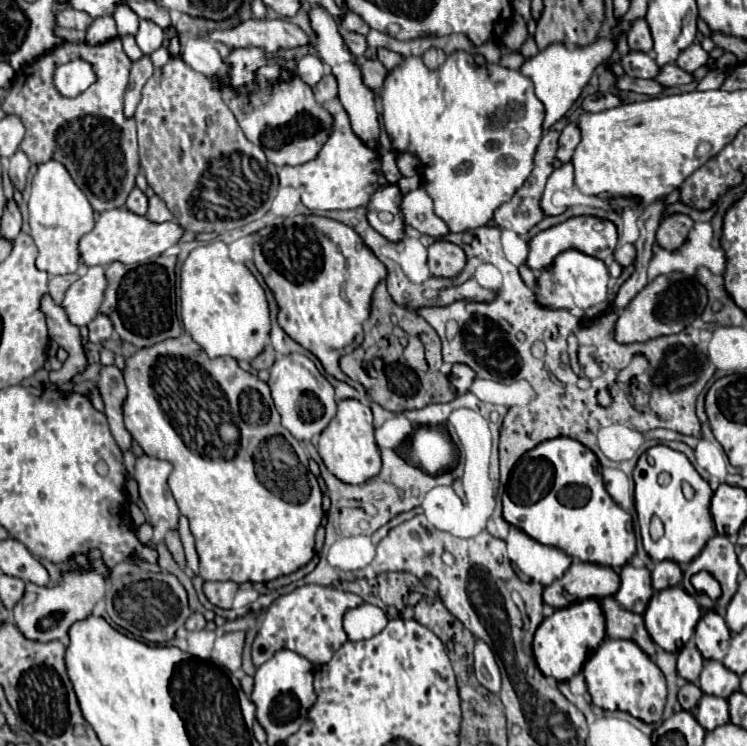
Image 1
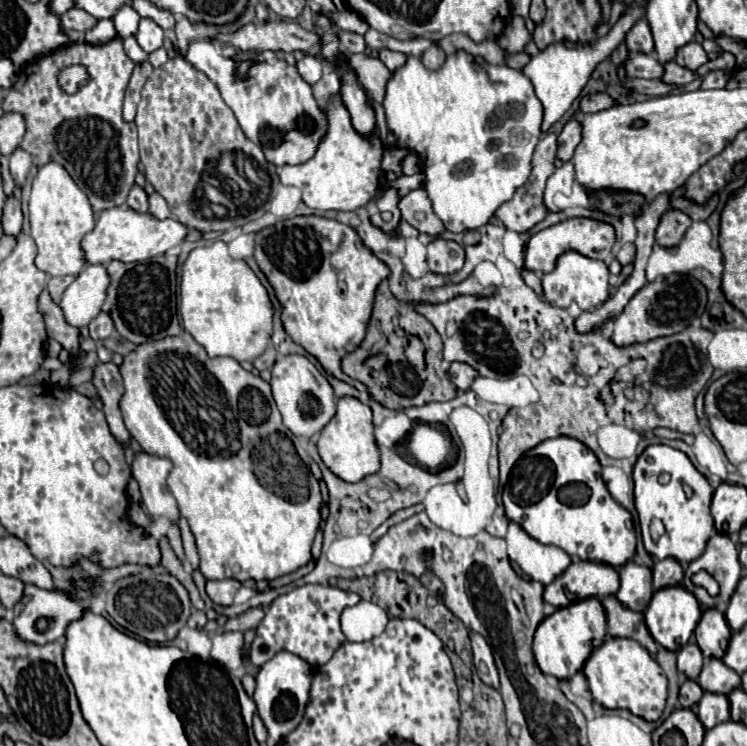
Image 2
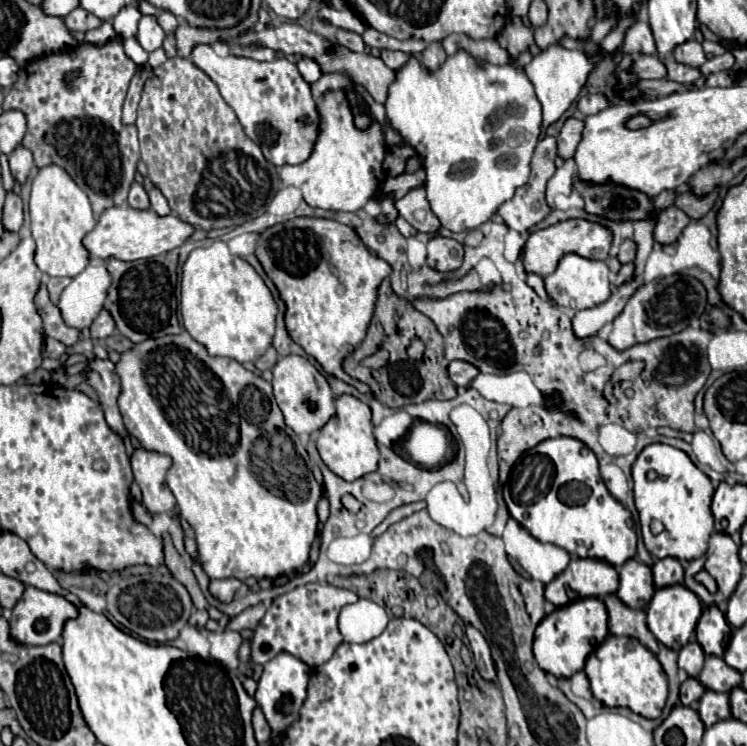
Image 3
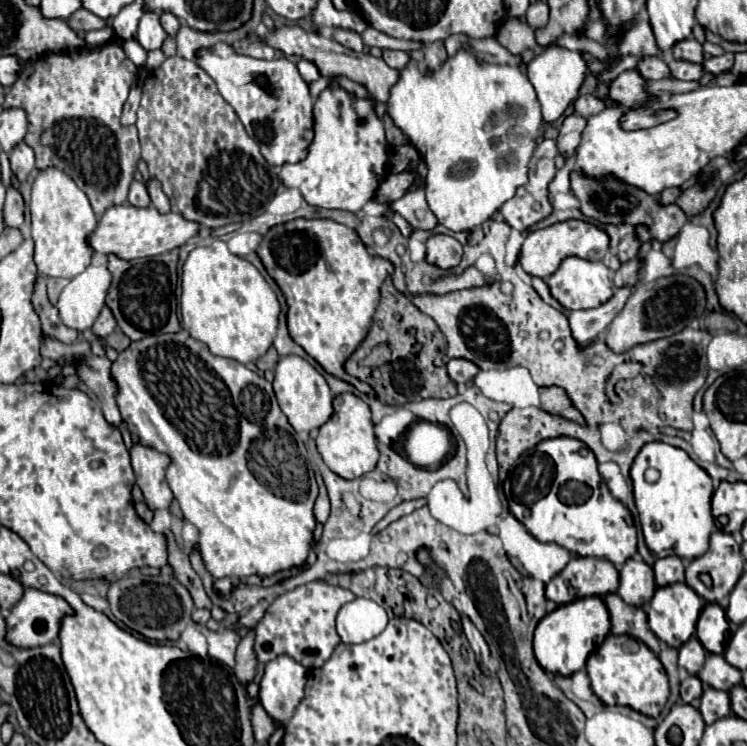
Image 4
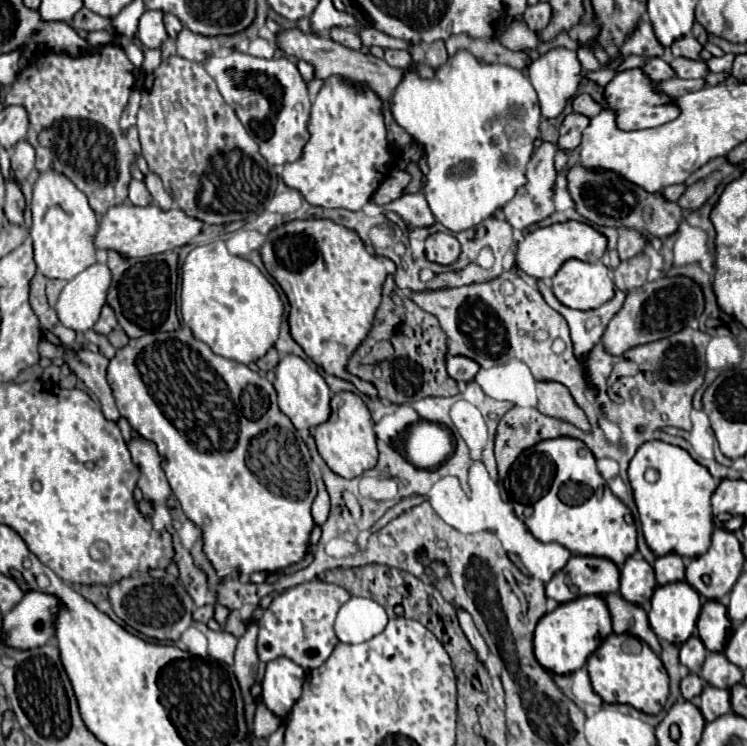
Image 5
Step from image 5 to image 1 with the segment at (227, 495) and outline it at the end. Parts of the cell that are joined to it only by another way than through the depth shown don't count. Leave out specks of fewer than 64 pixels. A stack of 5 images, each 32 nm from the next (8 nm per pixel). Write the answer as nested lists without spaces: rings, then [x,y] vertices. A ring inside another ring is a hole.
[[[184,332],[178,338],[168,338],[158,344],[140,348],[136,354],[126,358],[126,366],[122,370],[124,382],[128,388],[126,400],[122,404],[124,410],[124,424],[132,438],[142,446],[144,454],[168,460],[172,462],[174,470],[168,478],[168,486],[172,496],[176,498],[176,504],[180,508],[180,514],[184,514],[190,522],[190,530],[196,538],[196,550],[200,556],[200,576],[204,580],[234,580],[238,584],[242,582],[270,582],[278,576],[286,576],[296,572],[300,566],[306,566],[314,552],[314,534],[322,522],[322,492],[318,486],[316,476],[308,470],[308,456],[302,444],[280,424],[280,414],[274,408],[270,388],[266,382],[262,382],[258,376],[242,370],[234,358],[208,358],[204,348],[200,348],[188,332]]]

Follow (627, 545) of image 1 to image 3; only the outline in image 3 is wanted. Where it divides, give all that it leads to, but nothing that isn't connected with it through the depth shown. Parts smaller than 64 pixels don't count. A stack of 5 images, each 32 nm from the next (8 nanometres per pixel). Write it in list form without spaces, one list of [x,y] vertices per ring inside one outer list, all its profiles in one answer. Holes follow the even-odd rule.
[[[558,436],[552,440],[544,440],[536,448],[524,452],[524,456],[520,456],[514,468],[510,470],[506,504],[510,516],[518,520],[536,540],[556,544],[572,556],[608,560],[616,568],[636,556],[636,530],[630,526],[630,510],[626,510],[618,500],[612,498],[600,476],[594,452],[576,438]]]

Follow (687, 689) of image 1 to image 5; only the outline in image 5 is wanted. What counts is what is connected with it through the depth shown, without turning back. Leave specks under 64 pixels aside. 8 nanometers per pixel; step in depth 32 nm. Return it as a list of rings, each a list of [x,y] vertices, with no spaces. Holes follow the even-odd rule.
[[[688,674],[688,676],[682,680],[680,688],[682,688],[682,696],[684,696],[686,700],[692,700],[694,696],[698,696],[698,694],[702,692],[704,682],[702,682],[702,678],[700,678],[698,674]]]

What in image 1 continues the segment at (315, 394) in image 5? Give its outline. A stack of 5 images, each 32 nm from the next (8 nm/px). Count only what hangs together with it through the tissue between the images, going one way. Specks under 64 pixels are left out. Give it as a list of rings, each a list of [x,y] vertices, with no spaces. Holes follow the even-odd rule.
[[[304,354],[278,356],[274,366],[270,368],[268,386],[272,390],[276,410],[282,416],[284,428],[288,428],[292,436],[296,436],[298,440],[312,440],[336,416],[336,396],[332,384],[320,374],[316,364]]]

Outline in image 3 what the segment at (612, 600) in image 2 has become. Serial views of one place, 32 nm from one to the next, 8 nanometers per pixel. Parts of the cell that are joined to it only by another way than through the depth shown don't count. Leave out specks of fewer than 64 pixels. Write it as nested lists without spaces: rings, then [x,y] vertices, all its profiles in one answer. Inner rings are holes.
[[[616,594],[602,598],[608,610],[608,622],[610,622],[610,634],[614,636],[630,636],[640,640],[650,652],[658,654],[658,640],[652,636],[652,632],[646,626],[646,616],[642,610],[628,608]]]

